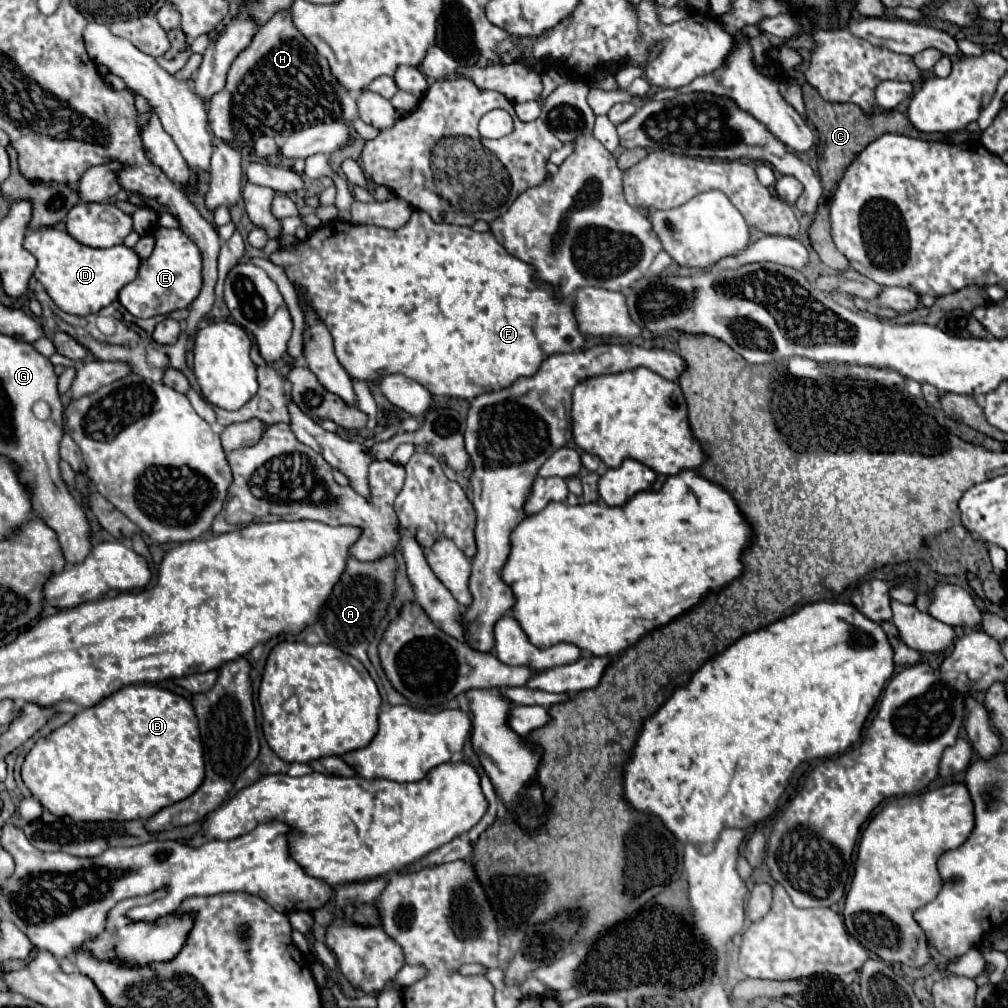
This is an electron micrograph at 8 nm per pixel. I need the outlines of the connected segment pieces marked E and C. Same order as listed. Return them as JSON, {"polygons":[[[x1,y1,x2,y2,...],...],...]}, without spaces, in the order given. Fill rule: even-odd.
{"polygons":[[[158,226,152,236,154,236,152,256,142,260,138,276,118,292,120,304,136,318,152,318,152,316,158,316,158,314,168,316,174,310,186,308,200,294,200,288,202,288,202,254,200,254,198,246,182,230,170,230,170,228]],[[804,84,804,106,806,106,808,122,812,122,812,126,818,130,818,136,820,136,818,172,820,172,826,200,834,194,844,170,856,158,856,154,860,150,864,150,864,146,868,146,870,142,880,138,882,134,888,134,888,132,890,134,904,134,904,136,920,138,920,140,928,140,928,142,948,138,948,134,924,134,924,132,914,130,914,126,908,122,908,118,898,110,882,112,882,114,874,114,874,116,864,116,864,112,854,104,830,104,830,102,822,100,820,94,810,84]]]}

